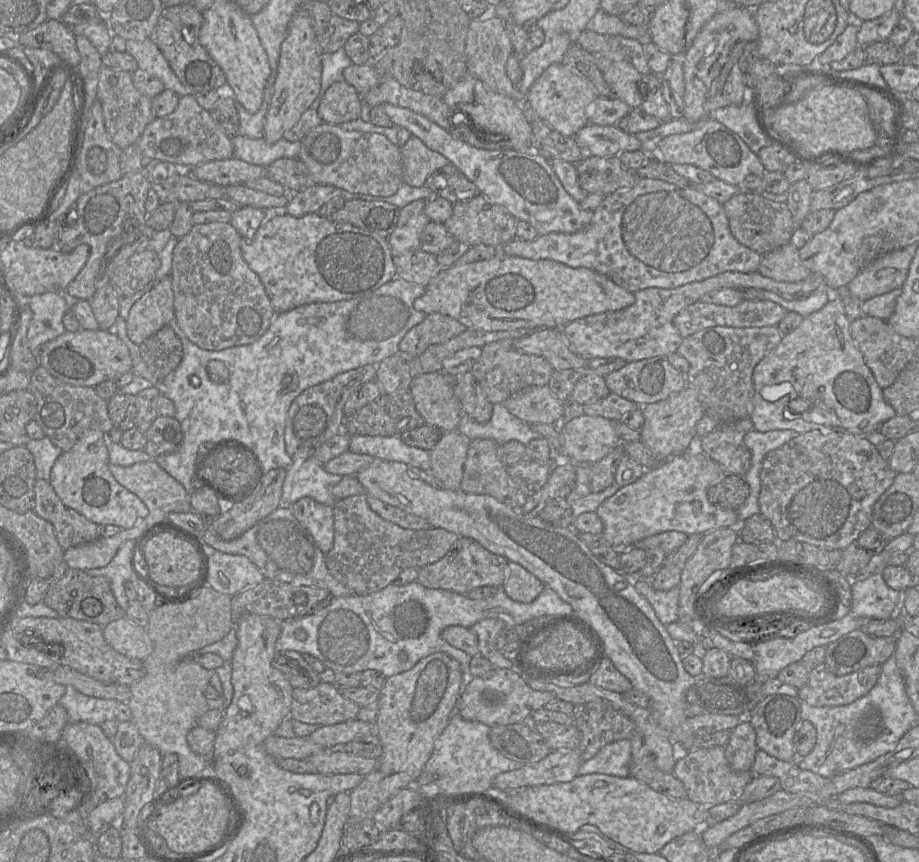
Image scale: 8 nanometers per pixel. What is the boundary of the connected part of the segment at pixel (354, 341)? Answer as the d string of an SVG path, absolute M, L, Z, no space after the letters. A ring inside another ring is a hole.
M172 236L164 249L159 253L161 265L150 284L132 296L120 298L119 316L111 330L108 330L116 334L127 346L132 359L133 373L150 381L152 387L157 388L164 397L170 399L175 405L174 418L180 423L182 429L182 443L175 452L160 455L153 458L153 460L170 476L181 483L189 495L193 490L193 467L197 461L200 445L204 442L216 443L223 439L233 439L254 455L263 473L276 468L286 470L281 494L281 503L283 505L291 506L300 498L308 496L321 504L332 506L335 499L331 494L331 488L343 476L326 472L323 465L310 457L293 460L286 452L284 432L290 405L302 391L311 386L330 380L337 374L351 369L368 364L377 365L383 359L399 353L399 343L404 335L426 317L423 312L417 311L413 306L415 299L424 294L425 287L396 277L368 295L349 300L317 302L298 306L276 314L267 331L256 342L221 351L209 351L199 348L186 337L174 317L168 326L175 332L182 344L182 360L179 366L165 379L156 380L143 361L139 346L128 338L126 320L132 306L145 293L163 278L171 277L173 250L178 241L176 237ZM212 360L224 363L229 371L229 377L226 381L215 382L209 377L208 363Z

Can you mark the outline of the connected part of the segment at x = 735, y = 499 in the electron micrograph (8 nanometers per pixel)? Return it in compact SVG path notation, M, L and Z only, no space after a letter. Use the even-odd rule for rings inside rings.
M725 474L707 489L709 501L722 508L737 510L748 498L750 489L742 476Z

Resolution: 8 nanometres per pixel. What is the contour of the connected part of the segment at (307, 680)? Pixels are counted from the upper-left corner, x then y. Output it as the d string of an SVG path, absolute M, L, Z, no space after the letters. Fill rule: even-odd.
M294 650L276 652L272 666L286 675L293 688L309 689L323 681L323 677L315 673Z

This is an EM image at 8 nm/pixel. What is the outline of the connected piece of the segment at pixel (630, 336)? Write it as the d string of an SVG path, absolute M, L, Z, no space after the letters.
M723 272L702 281L692 282L673 289L646 288L633 293L635 302L619 311L586 316L568 323L562 328L571 350L590 361L594 358L616 357L627 363L666 357L675 353L682 341L673 324L674 317L685 307L699 301L706 293L723 288L756 288L773 292L785 300L796 300L808 296L819 288L824 288L822 277L811 274L798 282L781 282L751 273Z

